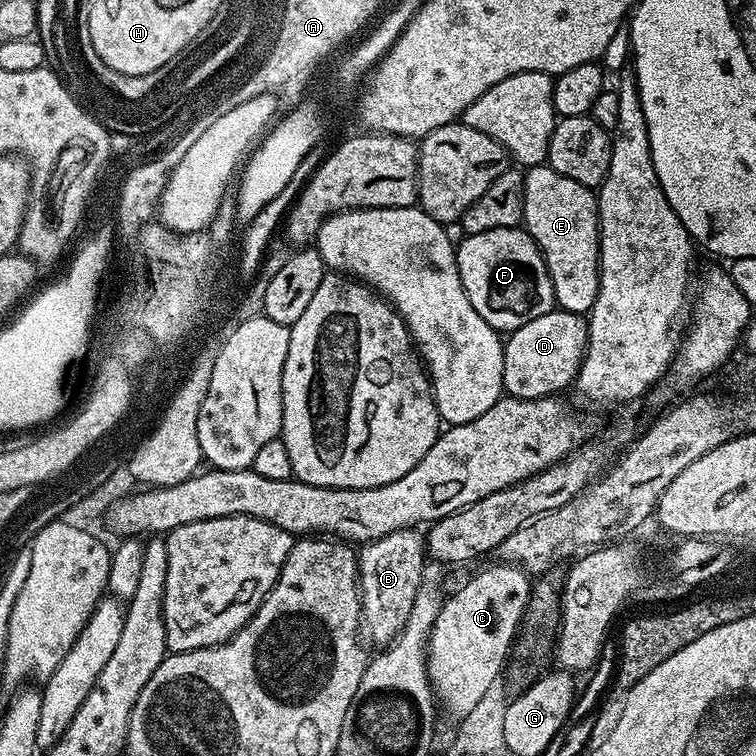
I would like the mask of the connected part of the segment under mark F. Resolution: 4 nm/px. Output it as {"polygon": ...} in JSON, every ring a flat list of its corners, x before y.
{"polygon":[[523,227,486,230,482,234,465,235,463,239,455,245,458,274,470,306,482,314,491,328,507,334,556,308,554,286,544,255]]}

